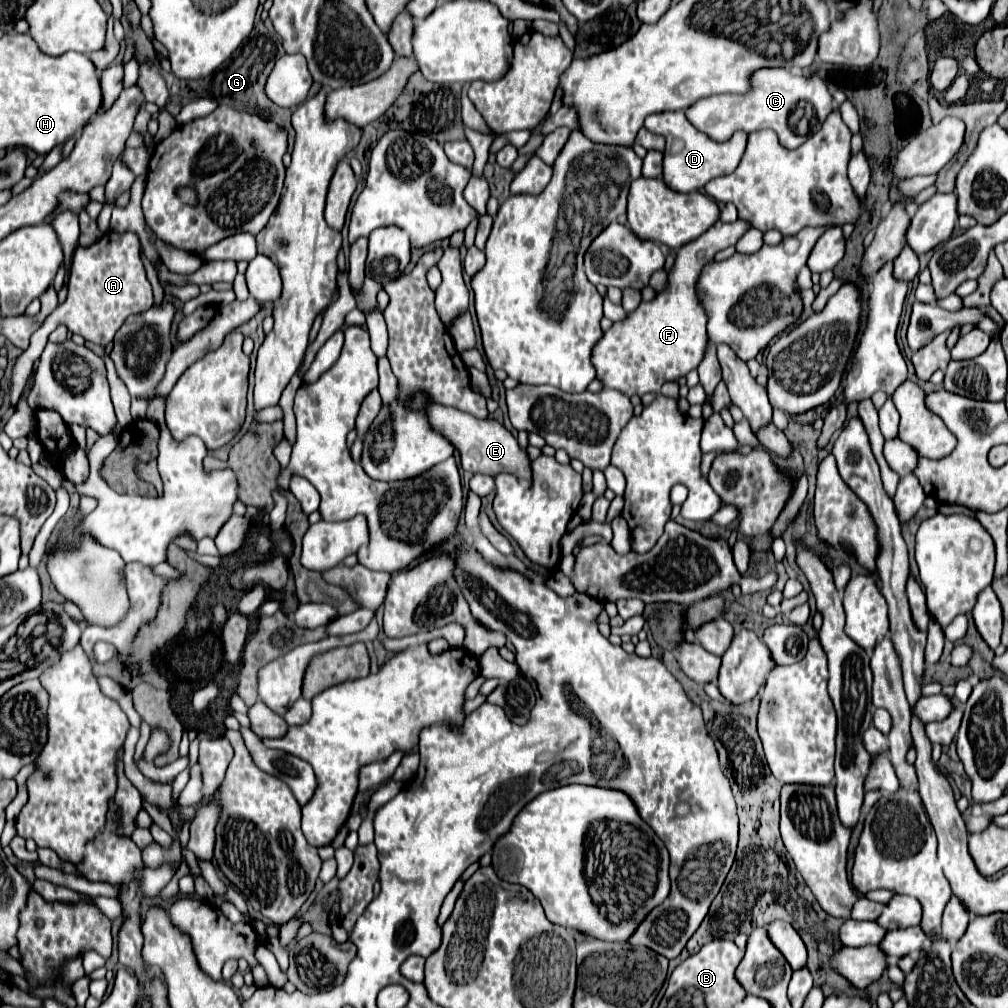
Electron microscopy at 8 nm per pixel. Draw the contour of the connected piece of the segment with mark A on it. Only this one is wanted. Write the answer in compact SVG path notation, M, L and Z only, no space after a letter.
M104 233L94 245L78 247L74 253L74 265L72 265L72 277L70 277L66 301L58 305L58 309L42 323L42 327L30 337L30 347L16 359L8 385L10 403L12 405L18 403L26 387L26 381L32 373L32 367L46 347L48 335L58 325L66 325L68 331L82 335L86 341L106 347L130 313L146 311L148 305L152 303L154 303L152 285L146 277L146 269L140 259L140 241L136 233L108 233L108 243Z

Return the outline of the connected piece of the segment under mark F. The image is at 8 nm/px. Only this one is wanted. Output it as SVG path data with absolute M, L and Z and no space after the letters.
M744 219L734 223L718 221L700 235L700 239L678 249L676 263L668 273L668 289L662 295L656 295L654 301L642 301L636 311L628 313L626 321L614 323L596 345L592 363L598 379L604 381L604 387L618 389L628 395L644 395L650 391L658 393L666 381L678 381L698 367L708 335L706 315L700 311L700 303L696 303L696 275L700 275L702 267L712 261L718 251L736 245L748 229L752 229L752 225Z

